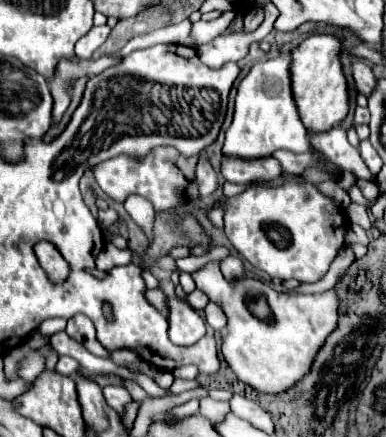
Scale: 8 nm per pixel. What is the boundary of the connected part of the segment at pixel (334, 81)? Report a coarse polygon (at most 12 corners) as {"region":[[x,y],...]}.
{"region":[[342,39],[292,51],[292,93],[310,133],[350,111]]}

